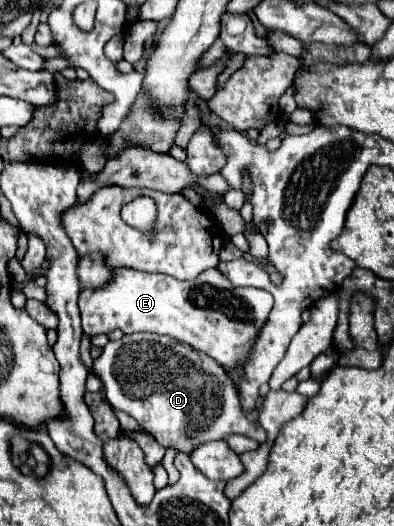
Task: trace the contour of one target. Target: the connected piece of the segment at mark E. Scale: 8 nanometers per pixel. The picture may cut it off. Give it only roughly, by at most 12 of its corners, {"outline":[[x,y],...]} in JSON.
{"outline":[[123,267],[81,291],[83,331],[163,333],[247,363],[273,297],[219,269]]}

